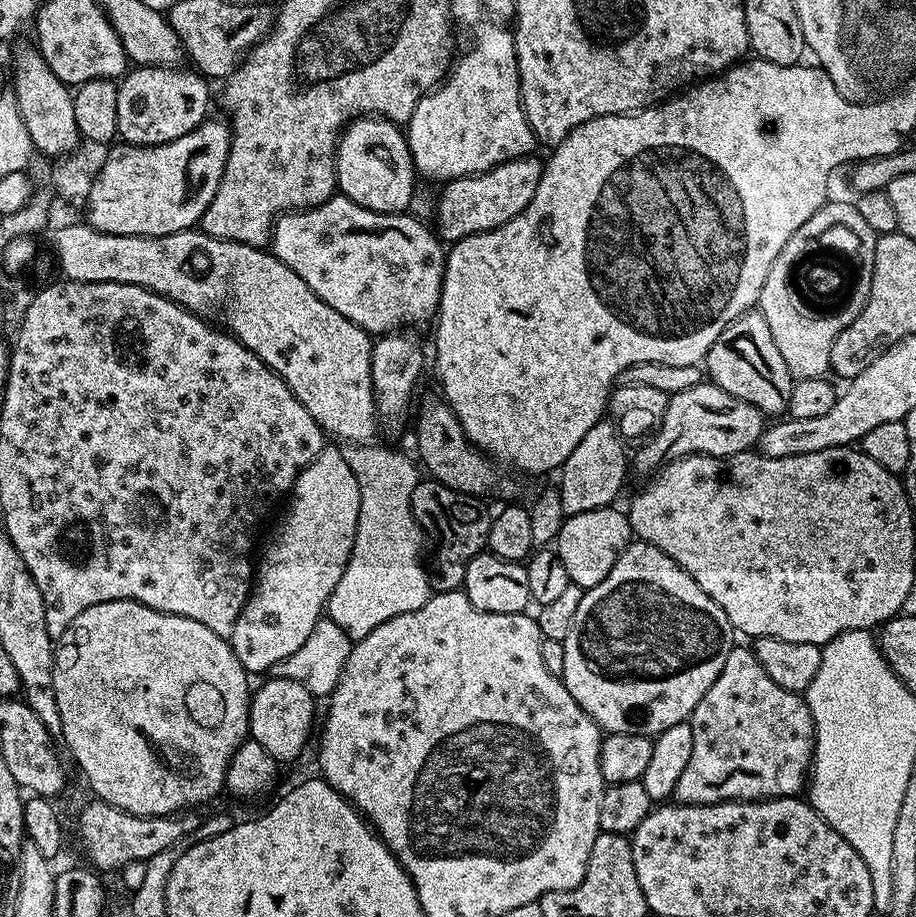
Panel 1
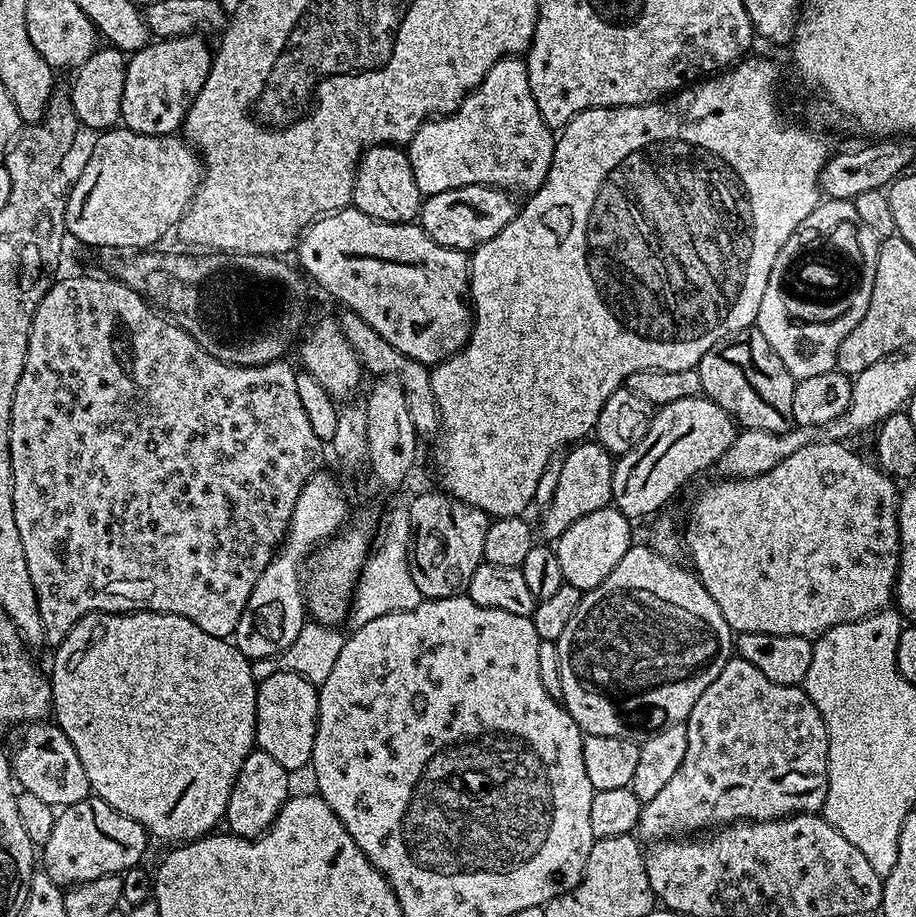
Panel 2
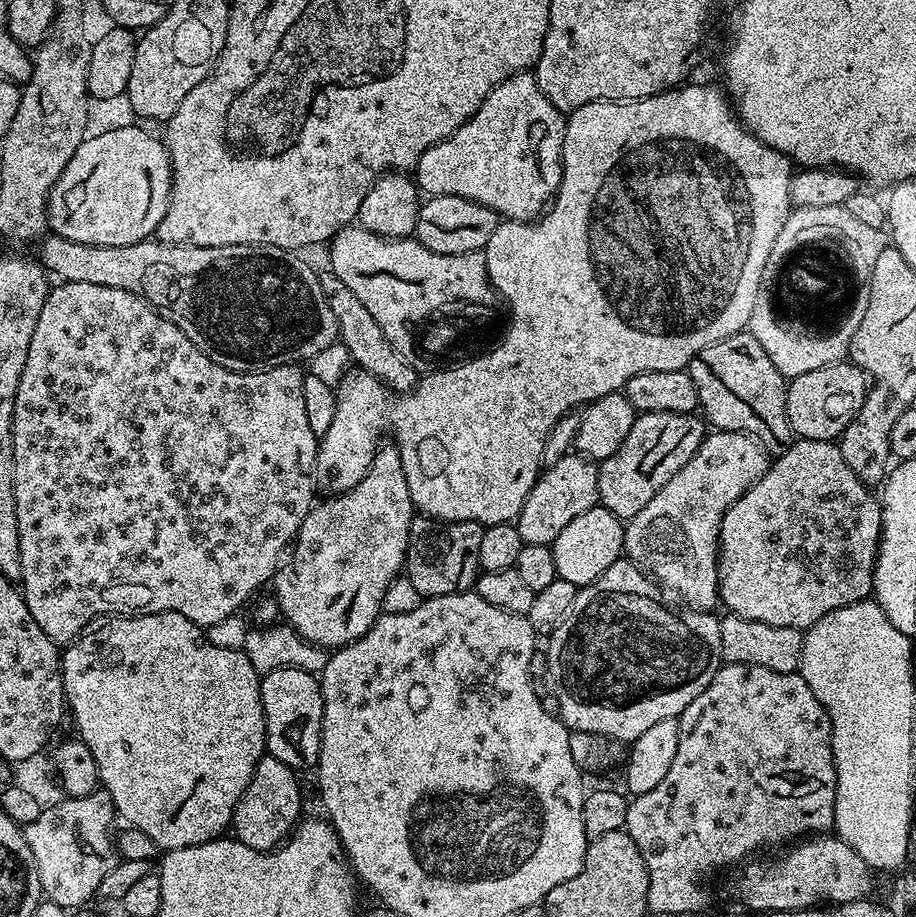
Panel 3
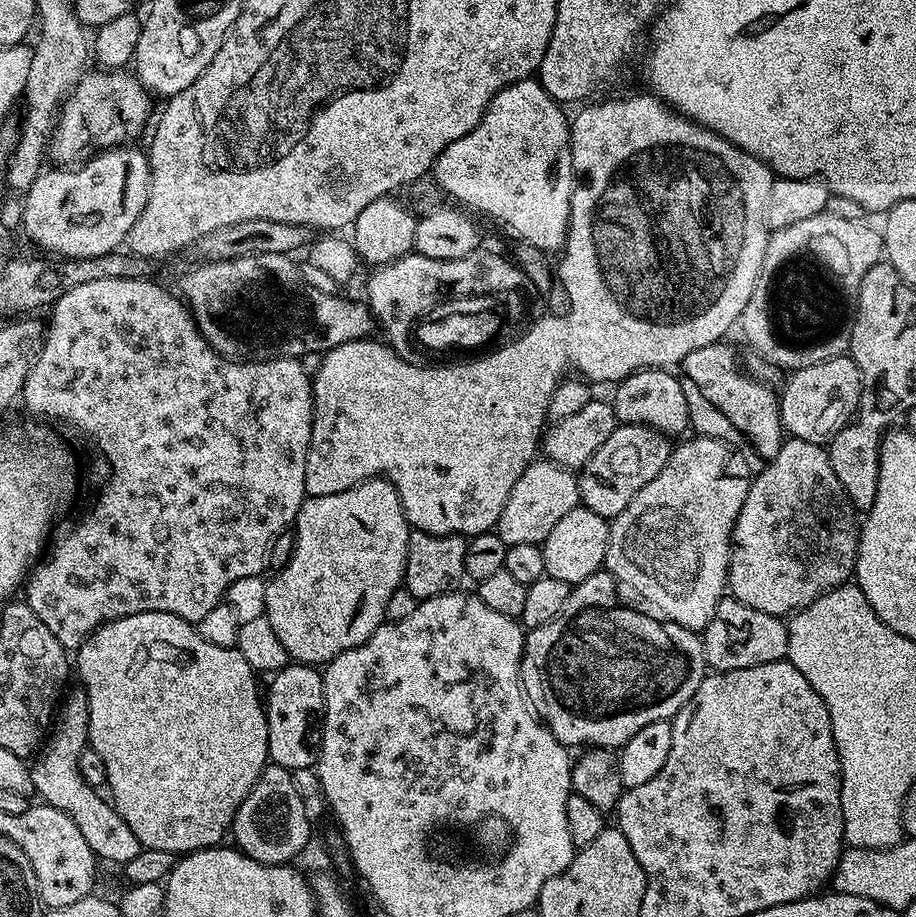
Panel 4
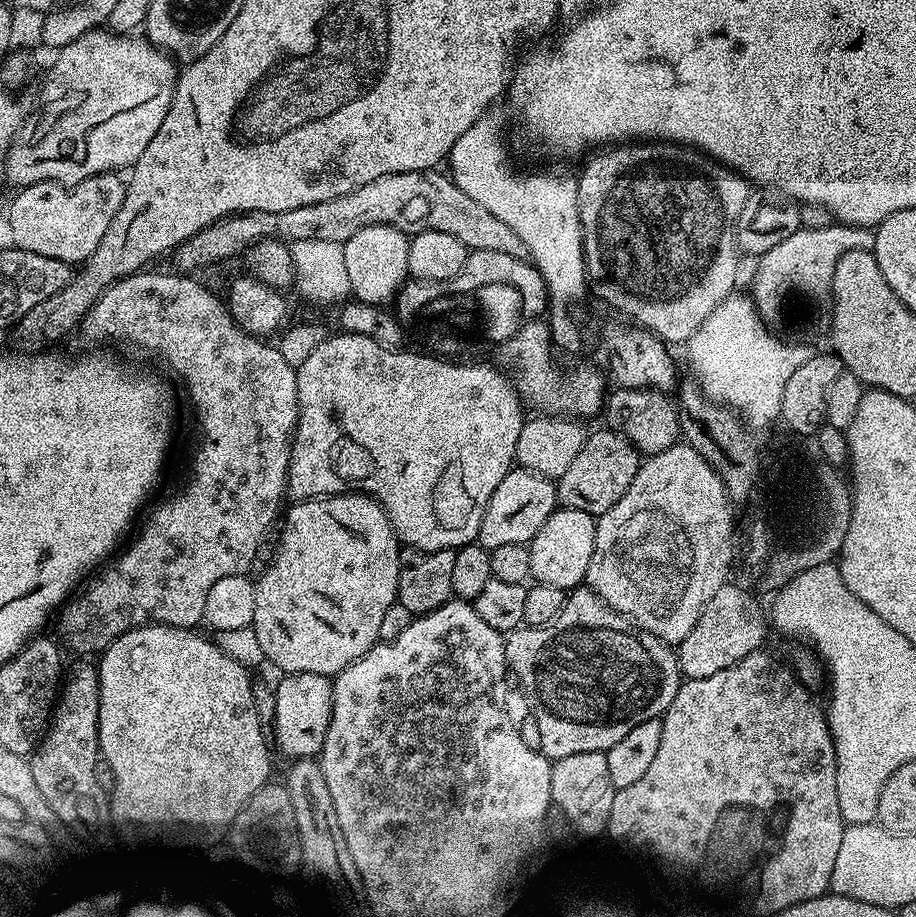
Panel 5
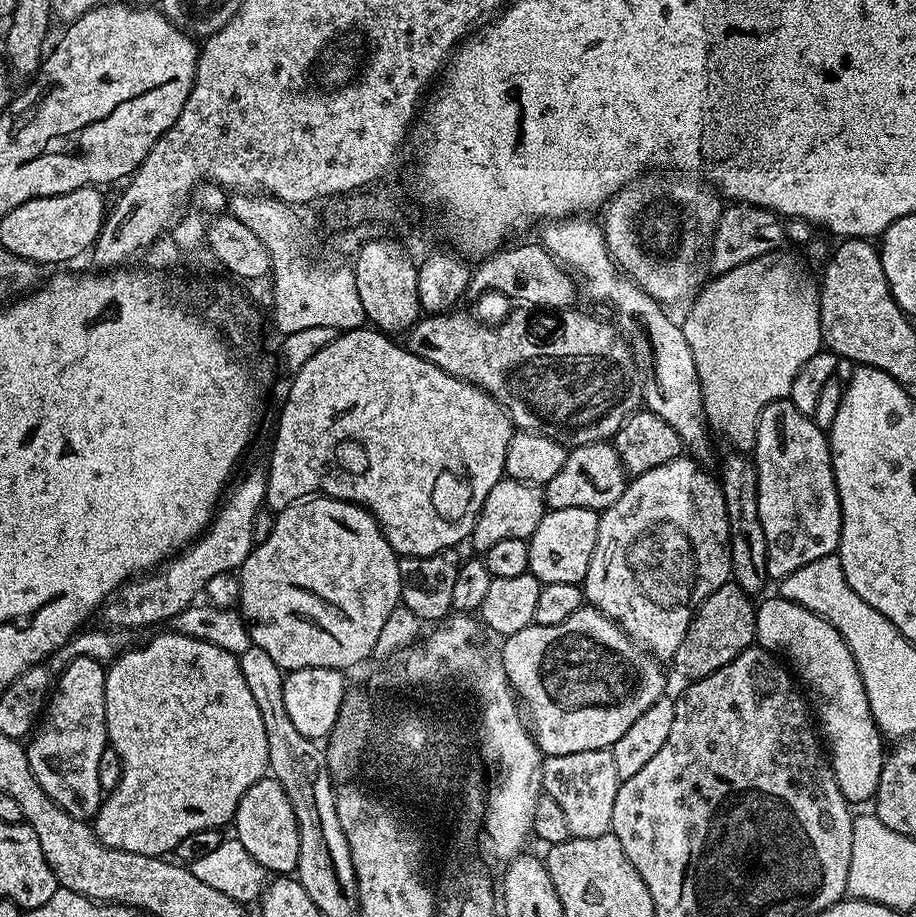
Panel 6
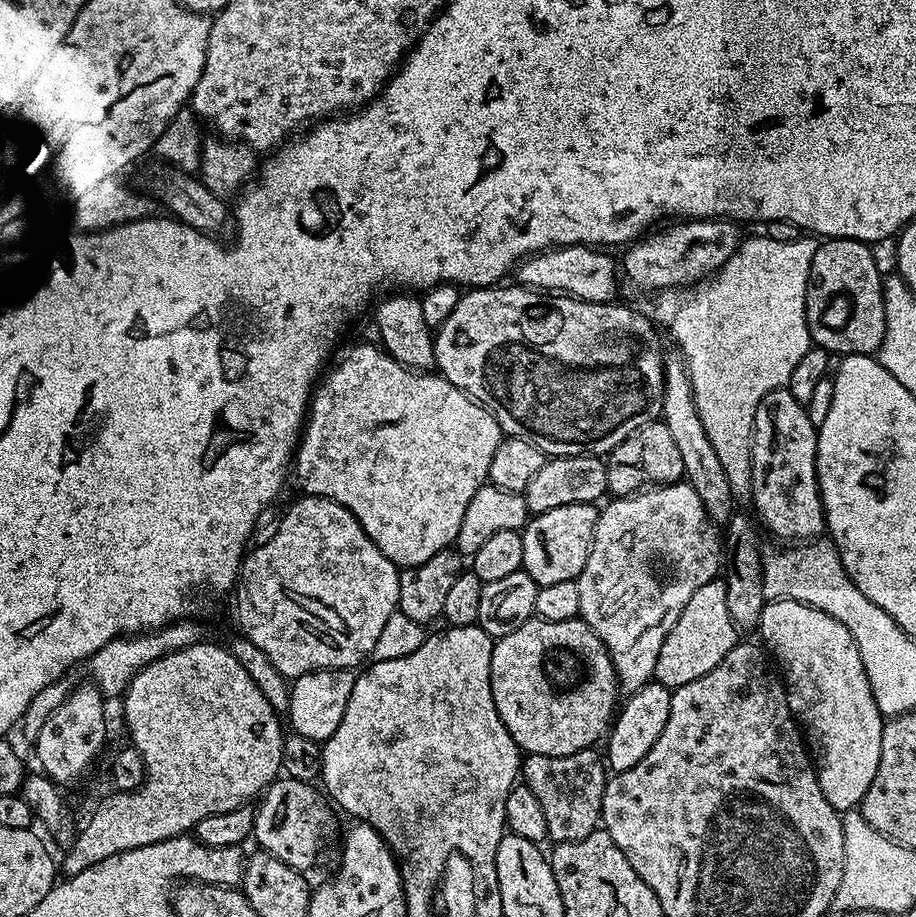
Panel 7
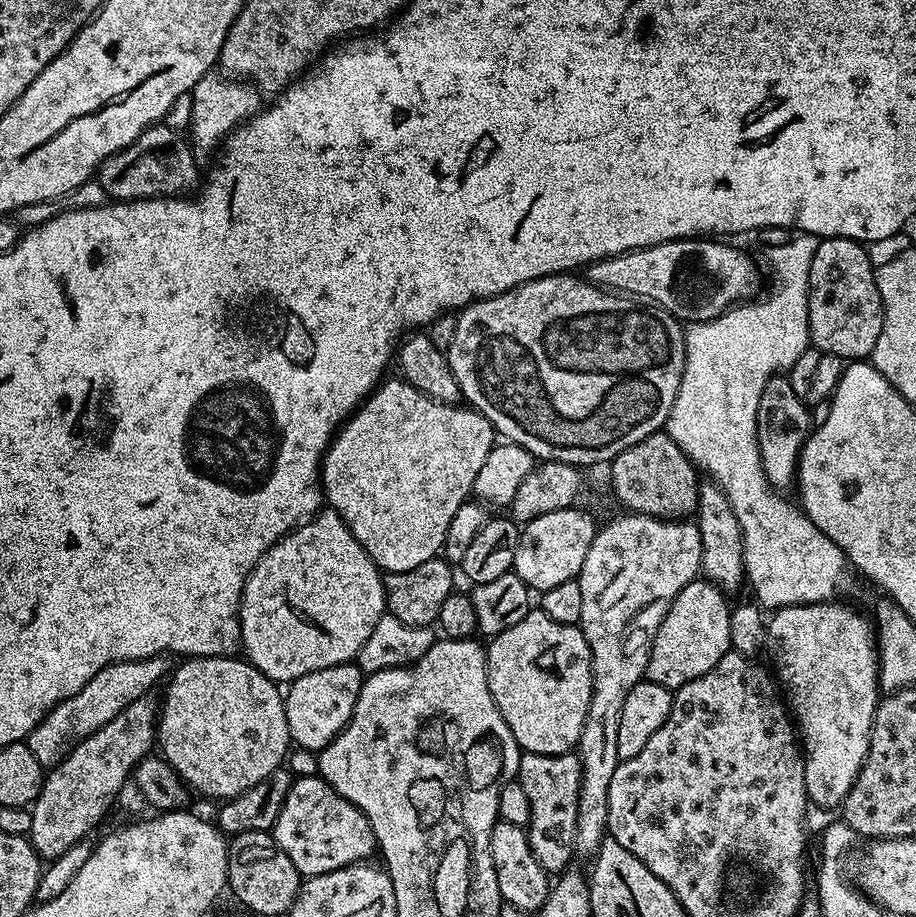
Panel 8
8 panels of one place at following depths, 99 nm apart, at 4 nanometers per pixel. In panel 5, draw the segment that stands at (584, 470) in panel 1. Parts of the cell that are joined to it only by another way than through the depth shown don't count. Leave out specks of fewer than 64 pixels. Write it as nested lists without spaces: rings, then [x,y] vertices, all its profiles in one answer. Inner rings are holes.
[[[514,466],[498,482],[480,523],[479,543],[491,550],[506,544],[528,544],[558,507],[558,488],[549,477],[523,466]]]

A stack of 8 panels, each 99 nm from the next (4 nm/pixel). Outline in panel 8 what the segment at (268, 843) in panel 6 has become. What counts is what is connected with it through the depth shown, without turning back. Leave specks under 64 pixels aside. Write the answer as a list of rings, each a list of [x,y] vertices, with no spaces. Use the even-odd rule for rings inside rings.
[[[318,774],[293,779],[270,835],[304,878],[367,861],[371,857],[368,855],[377,851],[374,830],[370,830],[366,814],[346,802]]]

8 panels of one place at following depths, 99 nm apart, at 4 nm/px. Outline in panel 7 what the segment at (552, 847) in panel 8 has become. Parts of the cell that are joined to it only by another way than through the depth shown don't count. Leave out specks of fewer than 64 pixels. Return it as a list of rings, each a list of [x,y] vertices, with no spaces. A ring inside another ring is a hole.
[[[595,747],[583,748],[574,754],[565,756],[547,756],[546,754],[528,754],[522,760],[522,780],[530,790],[534,790],[534,798],[542,805],[542,814],[546,814],[546,830],[548,840],[556,844],[573,844],[597,831],[601,823],[600,807],[606,783],[606,764],[596,753]]]

